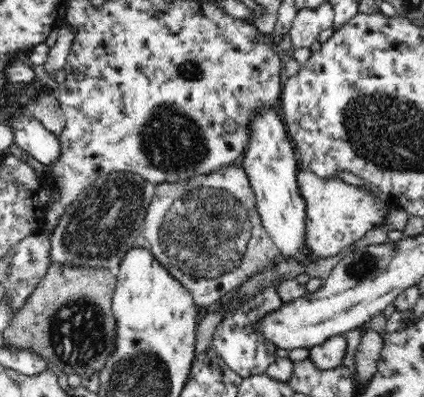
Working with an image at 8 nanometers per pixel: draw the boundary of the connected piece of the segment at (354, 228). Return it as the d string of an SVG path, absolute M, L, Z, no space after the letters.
M309 169L298 176L300 193L306 200L307 246L315 257L330 258L352 246L368 230L384 226L389 206L393 203L383 194L374 194L357 184L348 184L342 177L320 178Z

